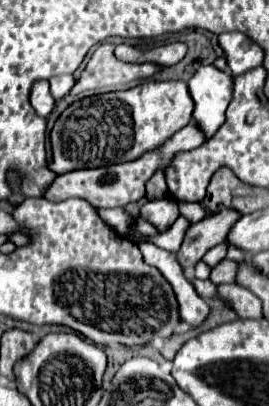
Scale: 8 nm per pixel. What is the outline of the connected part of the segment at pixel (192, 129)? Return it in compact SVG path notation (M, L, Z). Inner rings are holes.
M191 122L189 126L179 130L175 136L171 136L167 142L163 142L161 146L141 154L137 160L131 160L131 162L125 162L125 164L111 164L107 168L95 168L95 170L73 170L69 174L57 176L53 180L53 184L47 188L45 198L51 200L51 202L61 202L61 200L67 200L67 198L83 198L93 208L119 208L119 206L127 206L129 202L139 202L145 196L145 182L157 170L165 172L179 152L195 150L201 144L203 144L203 134Z

